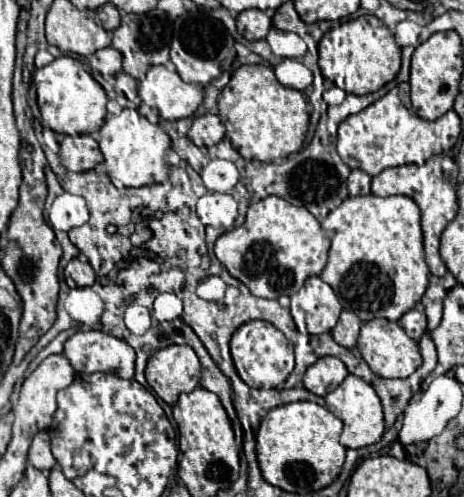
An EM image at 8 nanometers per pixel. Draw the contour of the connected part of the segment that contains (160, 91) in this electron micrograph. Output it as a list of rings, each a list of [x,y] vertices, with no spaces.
[[[172,64],[152,66],[152,68],[146,72],[146,78],[140,82],[140,96],[142,96],[142,100],[144,100],[144,92],[152,94],[152,108],[156,108],[158,116],[164,118],[164,120],[192,118],[194,112],[198,110],[198,106],[200,106],[202,100],[204,100],[202,86],[184,82],[184,80],[176,74],[176,68],[174,68]]]

